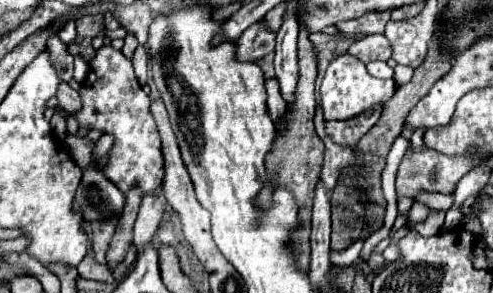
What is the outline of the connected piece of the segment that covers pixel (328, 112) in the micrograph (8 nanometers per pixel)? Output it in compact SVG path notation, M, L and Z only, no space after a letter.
M350 54L338 56L328 66L326 76L322 80L322 86L320 86L324 120L350 120L376 104L388 102L394 96L394 92L396 92L394 80L380 80L380 78L370 76L364 68L364 62L360 62L358 58L354 58Z

